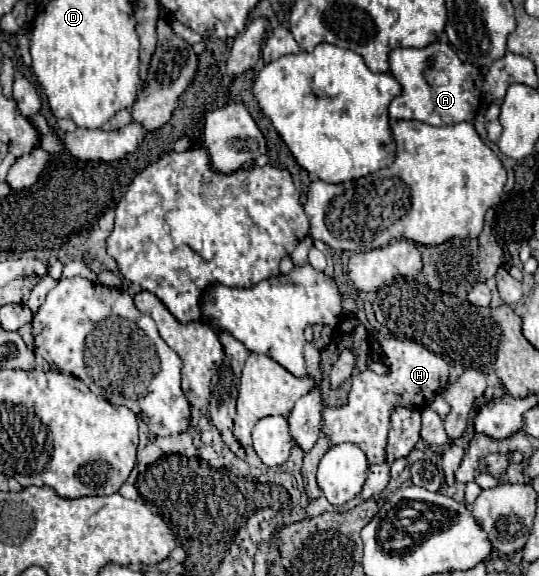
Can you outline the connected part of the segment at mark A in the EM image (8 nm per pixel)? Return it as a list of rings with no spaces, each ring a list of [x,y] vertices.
[[[448,42],[426,48],[396,48],[388,56],[390,74],[402,84],[402,94],[390,102],[392,120],[418,120],[430,126],[472,122],[480,106],[482,74],[472,64],[460,62]]]

